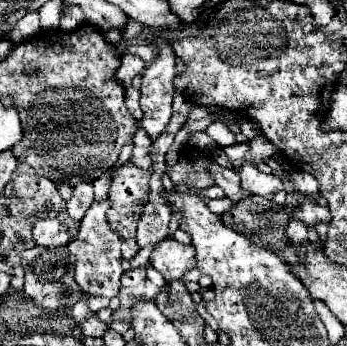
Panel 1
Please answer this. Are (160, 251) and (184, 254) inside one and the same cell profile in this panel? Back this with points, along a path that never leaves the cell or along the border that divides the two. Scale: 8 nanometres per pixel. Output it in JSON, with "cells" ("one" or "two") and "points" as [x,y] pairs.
{"cells":"one","points":[[172,255]]}

